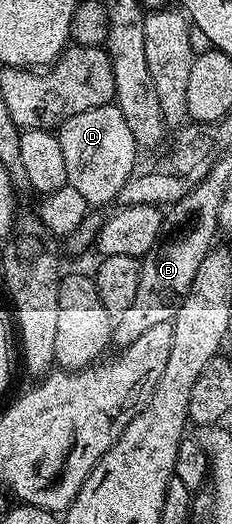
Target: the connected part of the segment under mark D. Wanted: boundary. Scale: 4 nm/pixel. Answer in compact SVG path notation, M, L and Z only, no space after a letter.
M112 104L89 108L89 112L77 112L77 116L69 116L69 120L65 120L57 133L61 153L65 156L67 185L77 188L77 192L85 196L88 207L103 206L111 201L114 203L125 180L129 180L137 170L137 147L133 132L129 132L129 124L125 124L125 116L121 116L121 108Z

